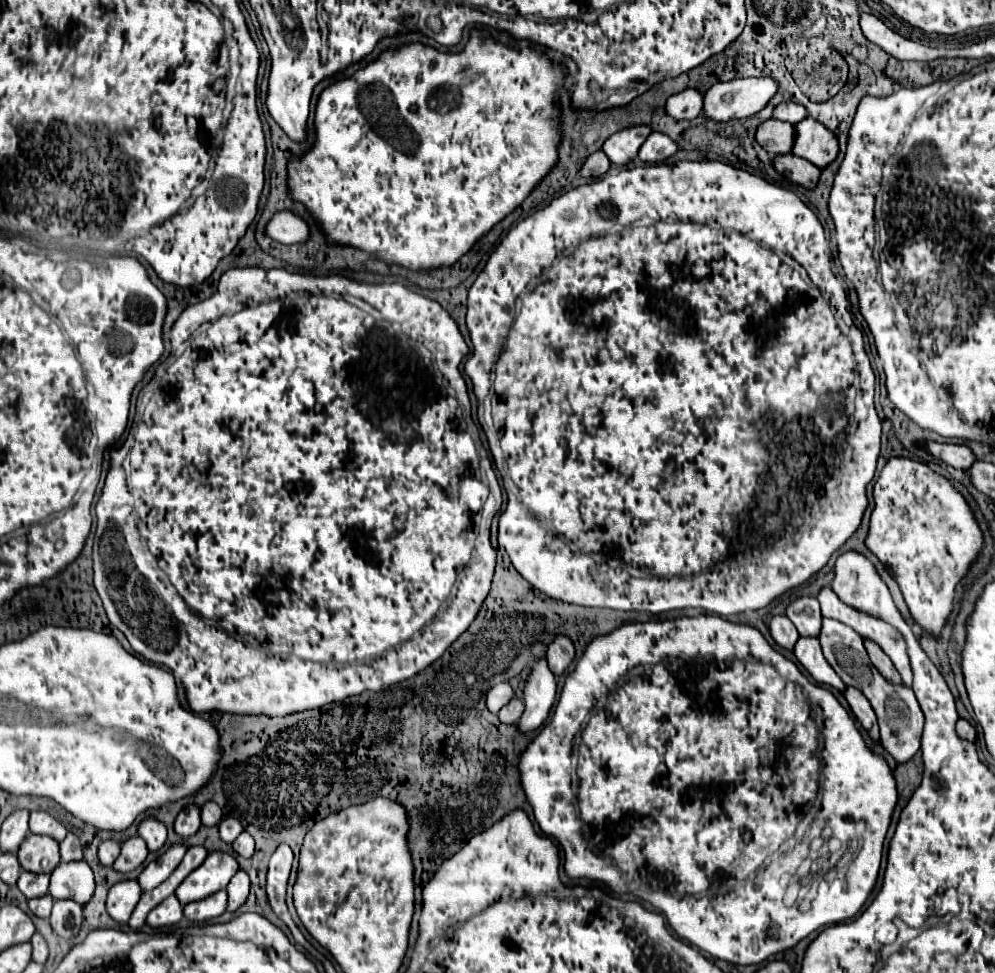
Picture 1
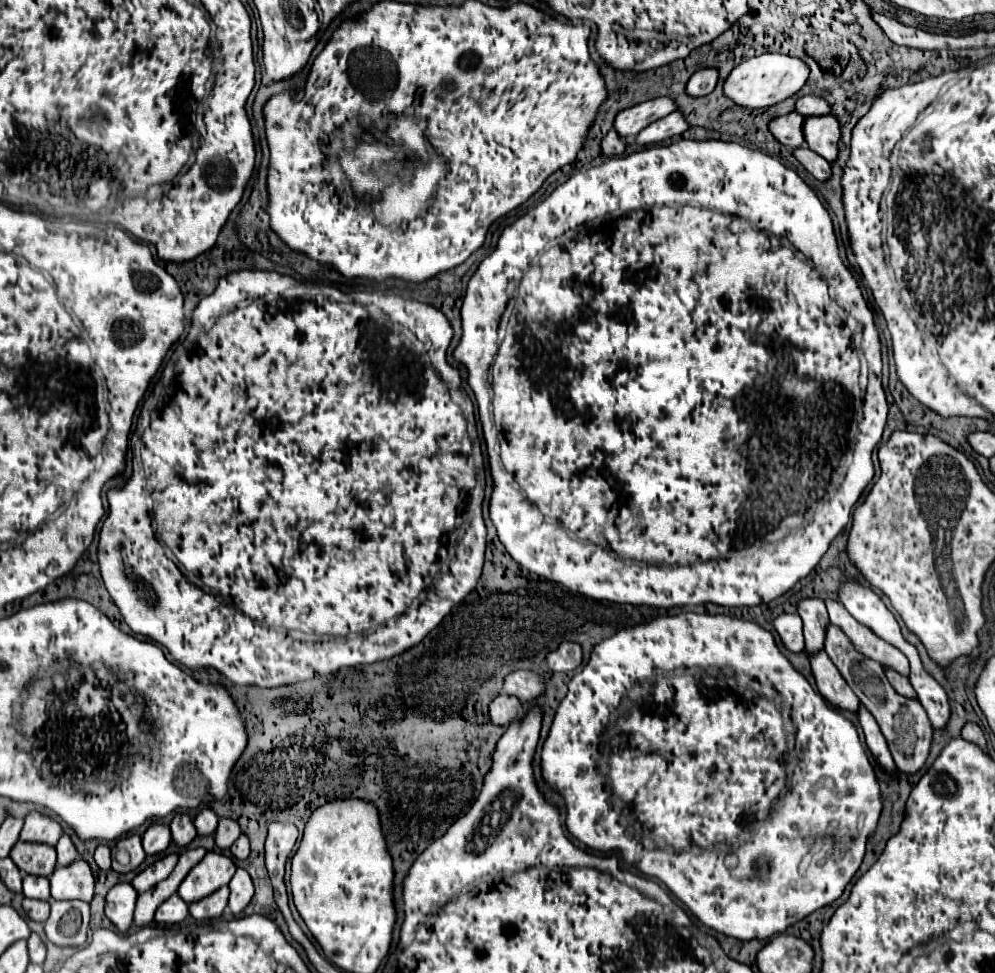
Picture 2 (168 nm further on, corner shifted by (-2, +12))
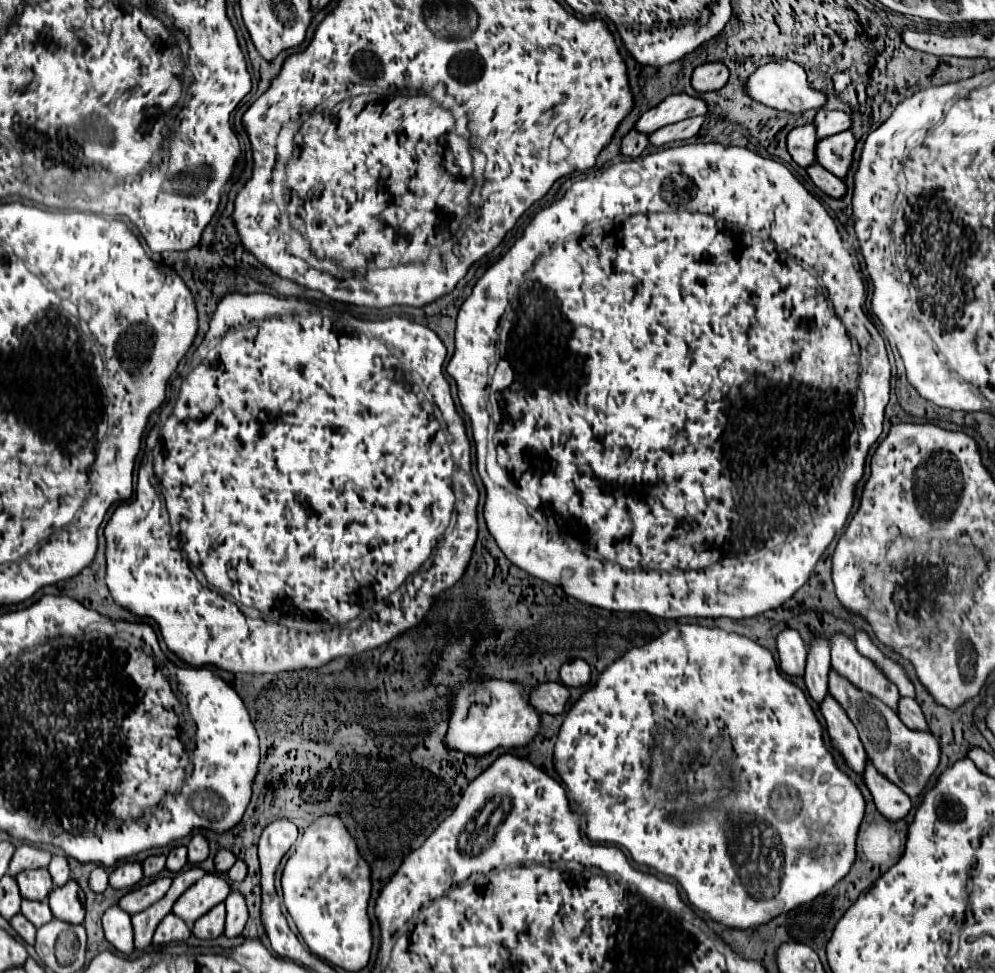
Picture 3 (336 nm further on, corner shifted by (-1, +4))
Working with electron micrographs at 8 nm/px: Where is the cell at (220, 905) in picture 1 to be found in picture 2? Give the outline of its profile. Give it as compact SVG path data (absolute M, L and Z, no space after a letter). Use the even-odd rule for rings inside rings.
M221 886L217 892L209 894L207 898L191 902L189 912L195 920L213 920L213 918L219 918L223 914L227 900L229 900L229 888Z

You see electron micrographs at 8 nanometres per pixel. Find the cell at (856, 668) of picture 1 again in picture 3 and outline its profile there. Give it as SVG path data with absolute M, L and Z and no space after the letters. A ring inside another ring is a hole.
M830 672L830 694L844 708L844 712L856 726L872 766L884 778L888 778L892 784L904 790L912 800L918 798L928 786L928 780L936 772L940 762L940 746L936 738L930 732L908 730L896 712L892 712L876 698L870 698L870 694L858 694L858 690L850 686L850 682L846 682L844 678L838 678L834 672Z

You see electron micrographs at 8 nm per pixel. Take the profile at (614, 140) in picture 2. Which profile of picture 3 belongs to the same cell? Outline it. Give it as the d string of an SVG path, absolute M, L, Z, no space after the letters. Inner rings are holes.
M632 130L622 140L622 154L624 156L630 156L630 158L636 158L636 156L640 156L648 148L648 144L650 144L648 142L648 134L642 134L638 130Z

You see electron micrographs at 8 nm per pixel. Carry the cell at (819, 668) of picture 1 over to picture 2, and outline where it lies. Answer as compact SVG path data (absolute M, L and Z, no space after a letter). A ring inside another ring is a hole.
M819 650L815 654L809 654L809 662L813 668L813 676L817 682L819 692L837 708L843 710L857 710L859 698L851 690L851 686L843 680L837 666L827 658L825 650Z

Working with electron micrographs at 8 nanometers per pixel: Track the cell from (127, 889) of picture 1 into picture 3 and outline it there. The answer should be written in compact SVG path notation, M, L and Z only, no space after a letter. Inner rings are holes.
M112 906L102 916L104 934L106 940L124 956L134 954L134 942L132 942L132 922L126 912L122 912L118 906Z

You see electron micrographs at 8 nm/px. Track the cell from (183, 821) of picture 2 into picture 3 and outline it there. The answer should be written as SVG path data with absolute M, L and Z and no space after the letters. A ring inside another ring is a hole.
M176 846L170 854L168 854L168 860L166 860L166 868L170 872L180 872L182 868L186 868L188 864L188 858L186 858L186 848L184 846Z

